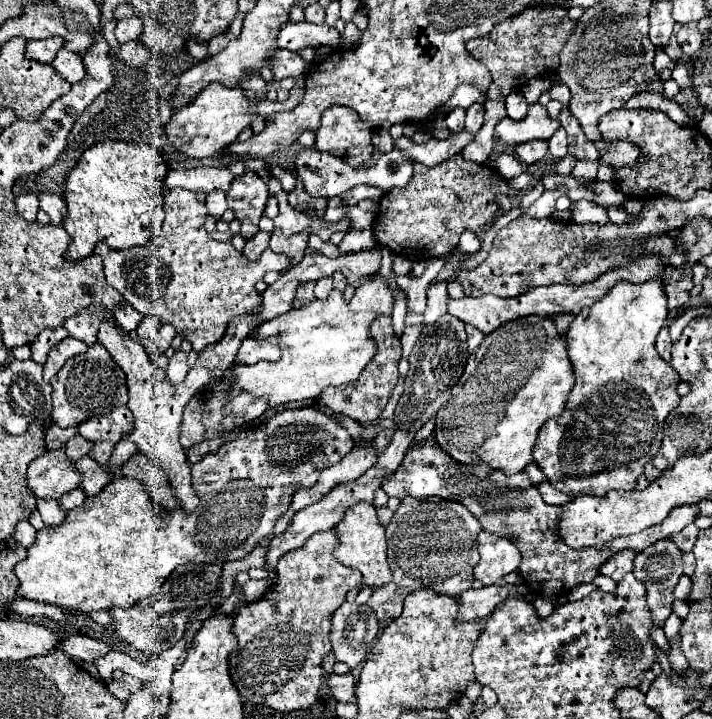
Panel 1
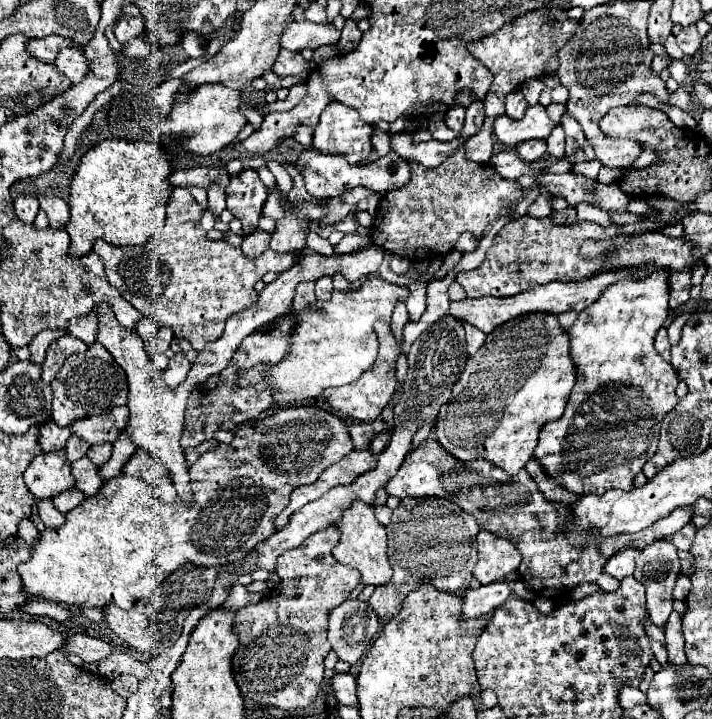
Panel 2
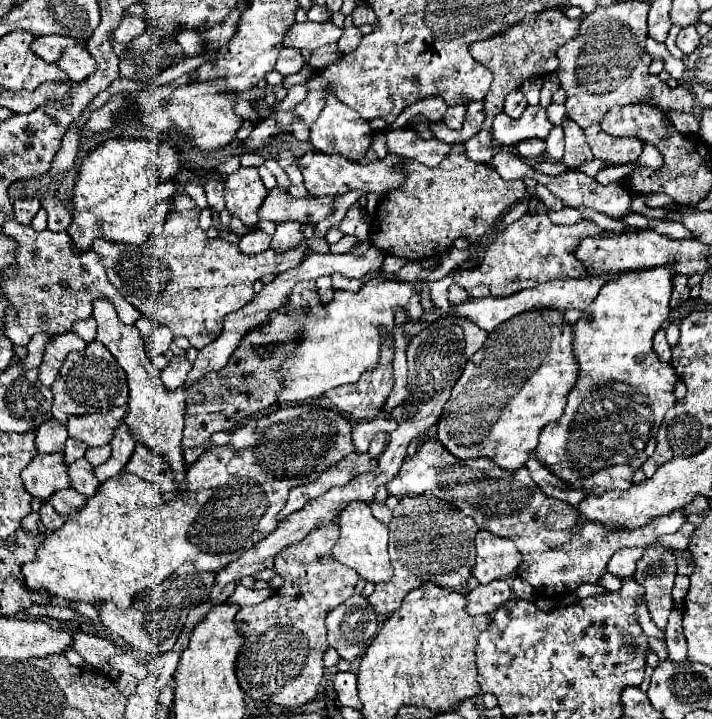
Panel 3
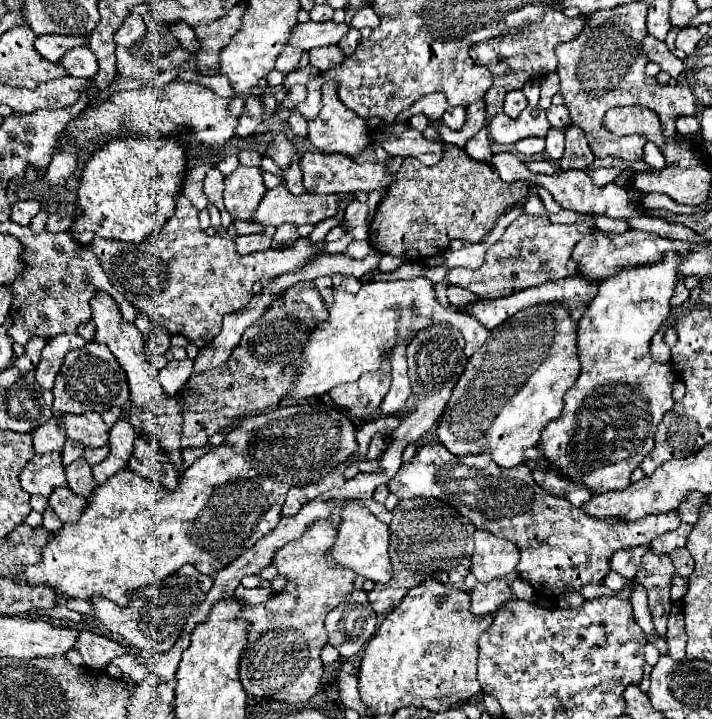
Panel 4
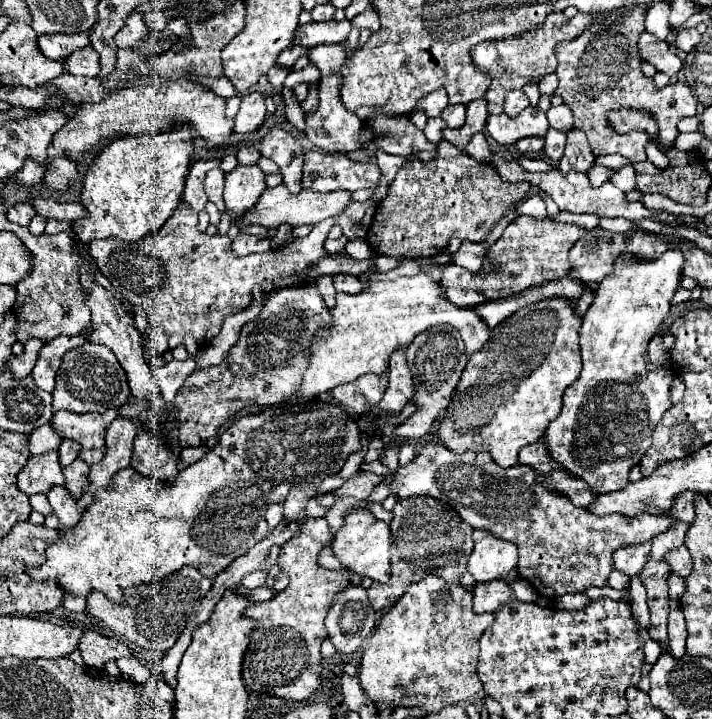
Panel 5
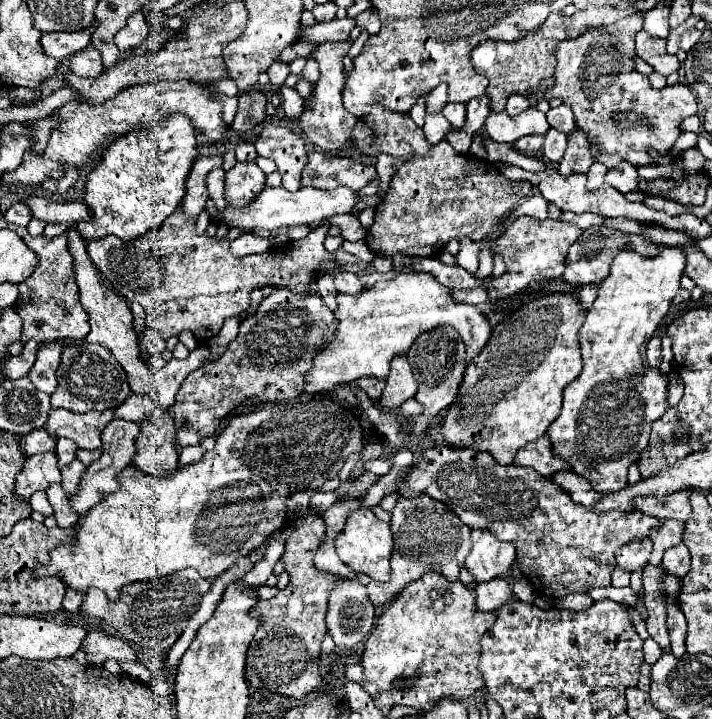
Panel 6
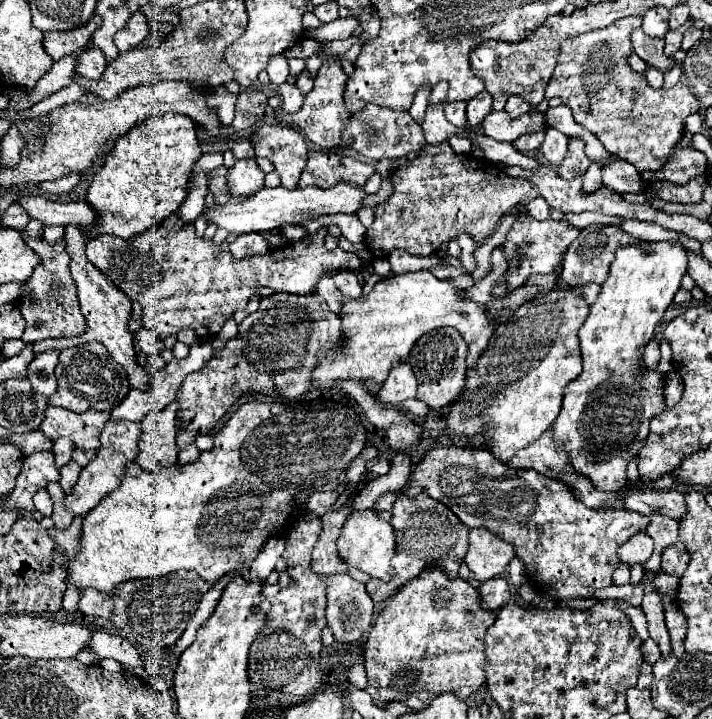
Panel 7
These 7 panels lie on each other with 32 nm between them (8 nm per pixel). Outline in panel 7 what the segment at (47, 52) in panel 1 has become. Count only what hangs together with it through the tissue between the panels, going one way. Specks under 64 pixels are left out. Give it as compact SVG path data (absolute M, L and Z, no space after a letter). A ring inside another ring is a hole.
M94 14L86 24L82 24L80 28L72 28L72 30L66 30L66 32L44 32L44 48L46 52L54 58L54 60L60 60L68 54L72 54L74 50L82 48L90 36L94 34L94 28L98 28L100 24L100 16Z

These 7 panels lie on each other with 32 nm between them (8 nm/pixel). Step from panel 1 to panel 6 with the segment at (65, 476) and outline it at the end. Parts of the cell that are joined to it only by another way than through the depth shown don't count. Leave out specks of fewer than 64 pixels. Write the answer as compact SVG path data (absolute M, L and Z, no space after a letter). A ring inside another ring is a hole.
M44 452L44 454L34 454L26 458L26 464L22 468L22 472L18 474L18 482L16 482L16 496L20 496L22 500L30 500L30 496L38 490L46 490L48 484L52 482L60 482L60 470L56 466L56 456L54 452Z

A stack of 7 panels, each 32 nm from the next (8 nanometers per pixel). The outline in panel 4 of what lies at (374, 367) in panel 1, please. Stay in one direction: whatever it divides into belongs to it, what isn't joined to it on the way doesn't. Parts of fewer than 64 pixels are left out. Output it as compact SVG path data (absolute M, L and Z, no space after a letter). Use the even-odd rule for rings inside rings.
M390 364L382 372L370 372L352 384L342 384L330 390L330 398L336 406L350 410L358 418L370 418L376 414L382 398L390 388Z

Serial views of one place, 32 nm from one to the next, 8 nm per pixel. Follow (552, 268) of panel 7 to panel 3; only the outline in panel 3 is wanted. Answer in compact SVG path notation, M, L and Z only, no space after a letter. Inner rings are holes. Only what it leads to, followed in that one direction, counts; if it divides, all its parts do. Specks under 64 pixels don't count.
M524 214L522 218L518 218L510 226L506 226L506 230L498 236L498 240L488 246L486 260L478 268L474 268L474 270L458 268L452 272L452 280L456 284L460 284L466 292L470 292L472 298L502 298L502 296L512 296L512 294L524 290L528 282L542 284L542 282L560 280L560 278L562 280L582 278L582 264L578 264L578 260L574 260L574 248L578 246L578 242L582 238L598 236L598 234L606 234L606 232L602 232L594 222L582 220L572 226L556 226L550 222L550 218L546 214Z

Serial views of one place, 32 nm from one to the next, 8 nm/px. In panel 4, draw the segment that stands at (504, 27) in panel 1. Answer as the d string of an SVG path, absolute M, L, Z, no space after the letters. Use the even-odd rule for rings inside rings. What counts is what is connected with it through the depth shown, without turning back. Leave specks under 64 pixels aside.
M550 12L550 14L546 14L546 20L542 20L542 24L530 24L530 28L526 28L526 32L514 32L514 36L486 40L486 42L480 42L474 48L470 48L472 60L480 66L486 66L492 72L494 82L484 96L488 120L502 112L504 96L510 90L522 88L528 80L544 78L546 74L556 70L558 60L554 56L554 46L558 42L568 42L574 36L578 36L582 32L582 26L586 24L586 20L588 20L588 16L566 18L562 12ZM482 128L482 132L478 132L474 138L468 140L468 144L464 146L466 154L478 162L490 162L492 158L492 150L490 150L490 138L486 128Z

